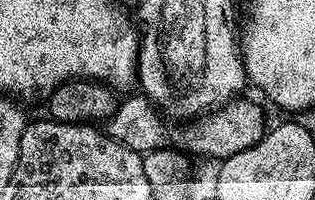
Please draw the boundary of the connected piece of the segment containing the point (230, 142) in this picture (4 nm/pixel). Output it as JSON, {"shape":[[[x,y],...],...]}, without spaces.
{"shape":[[[136,94],[128,100],[120,99],[118,110],[112,114],[110,120],[106,121],[105,131],[107,135],[124,144],[129,150],[140,154],[146,154],[158,148],[182,145],[192,157],[212,156],[215,162],[222,162],[228,160],[233,154],[241,154],[241,150],[261,142],[261,138],[268,131],[269,123],[267,124],[266,118],[263,117],[262,110],[253,101],[243,99],[231,100],[216,108],[215,111],[190,121],[184,127],[187,129],[179,133],[175,128],[167,128],[168,121],[156,111],[146,96]]]}

